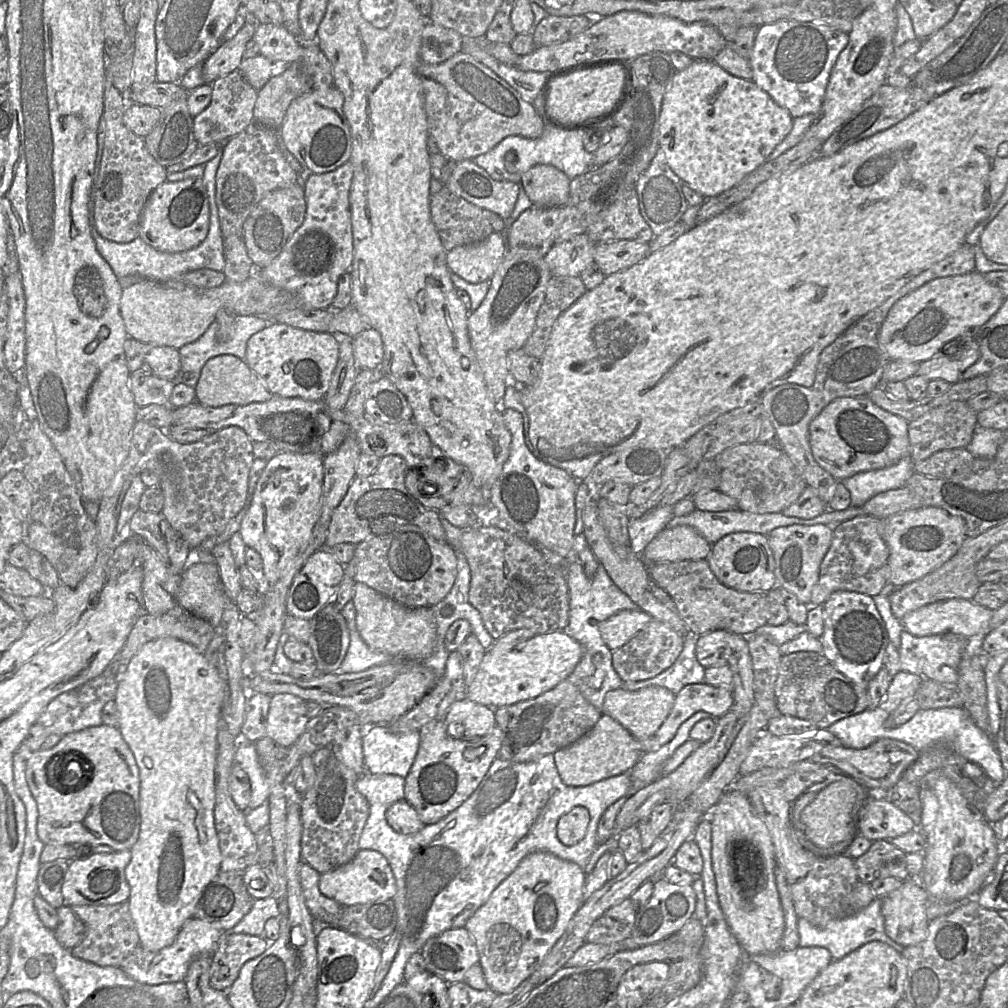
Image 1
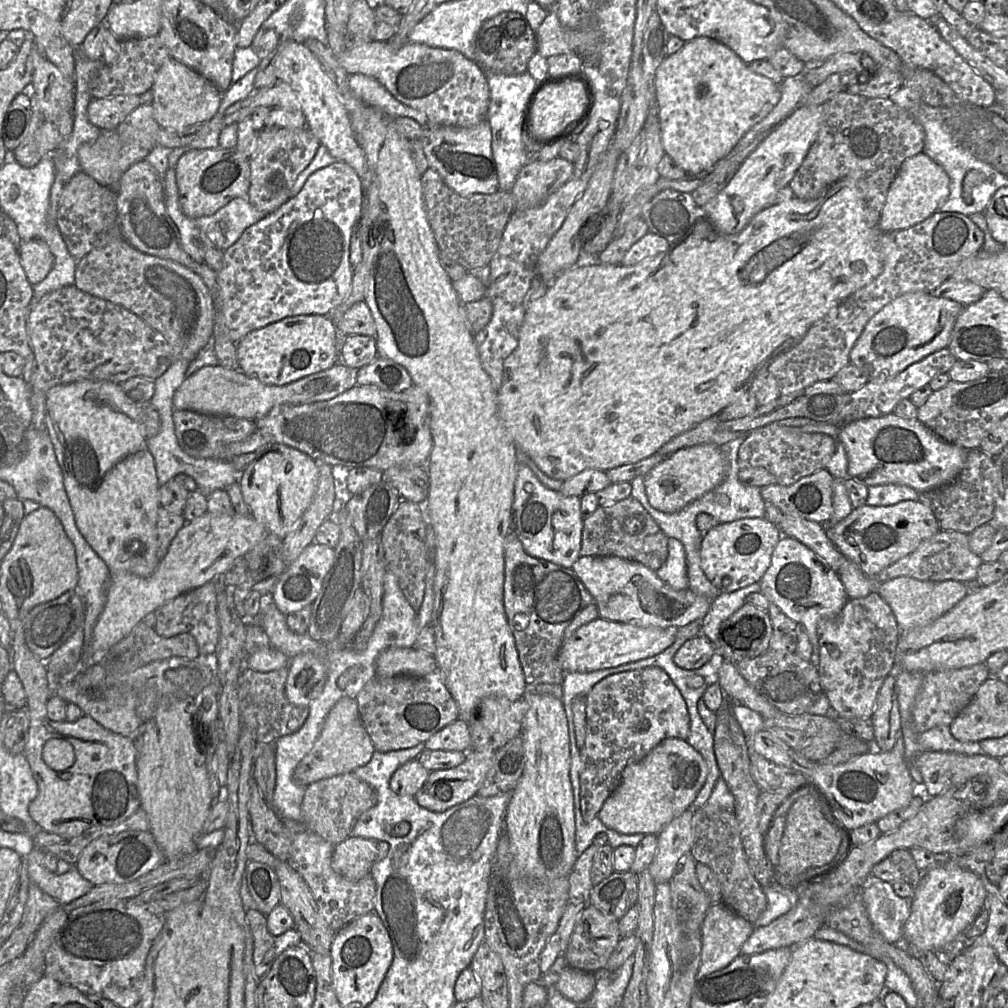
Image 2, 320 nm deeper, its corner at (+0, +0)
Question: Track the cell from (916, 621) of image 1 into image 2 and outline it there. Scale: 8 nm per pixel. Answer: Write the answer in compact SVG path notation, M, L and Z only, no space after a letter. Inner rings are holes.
M903 576L879 584L877 593L892 609L900 634L900 632L927 626L934 622L961 601L968 591L965 585L959 581L922 581Z

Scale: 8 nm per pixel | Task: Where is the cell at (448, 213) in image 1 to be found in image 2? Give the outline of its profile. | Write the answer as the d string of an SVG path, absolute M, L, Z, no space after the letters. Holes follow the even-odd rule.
M430 167L422 174L421 183L427 219L440 253L463 266L467 272L488 265L514 212L512 193L498 189L492 194L476 193L462 197L450 189Z

